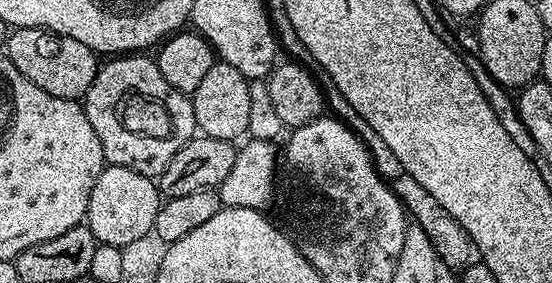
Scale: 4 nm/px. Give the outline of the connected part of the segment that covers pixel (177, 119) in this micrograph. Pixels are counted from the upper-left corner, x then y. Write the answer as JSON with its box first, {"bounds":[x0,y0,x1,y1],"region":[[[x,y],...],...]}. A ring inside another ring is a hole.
{"bounds":[82,55,197,179],"region":[[[120,55],[99,66],[94,83],[82,98],[86,119],[102,143],[109,165],[130,167],[156,179],[166,171],[170,159],[197,132],[191,96],[166,83],[155,60],[148,55]]]}

